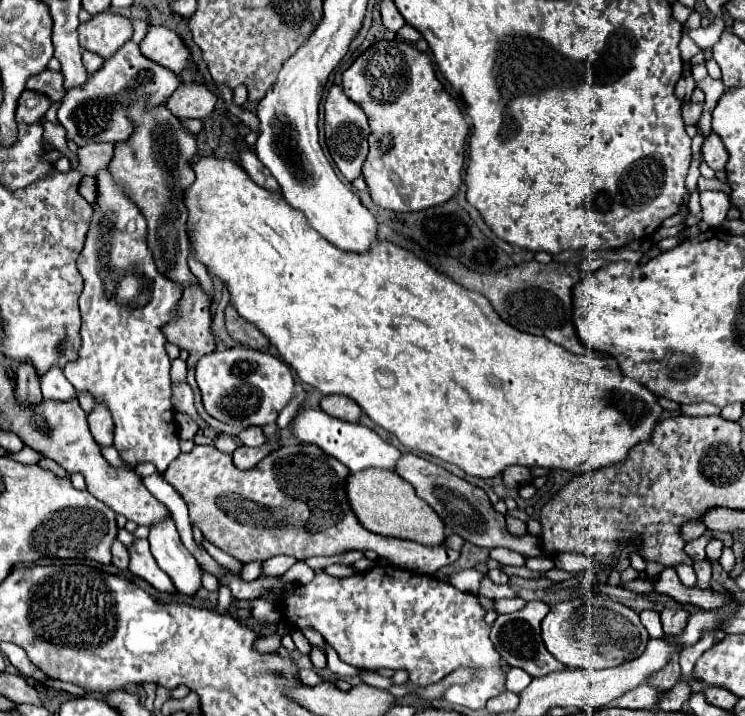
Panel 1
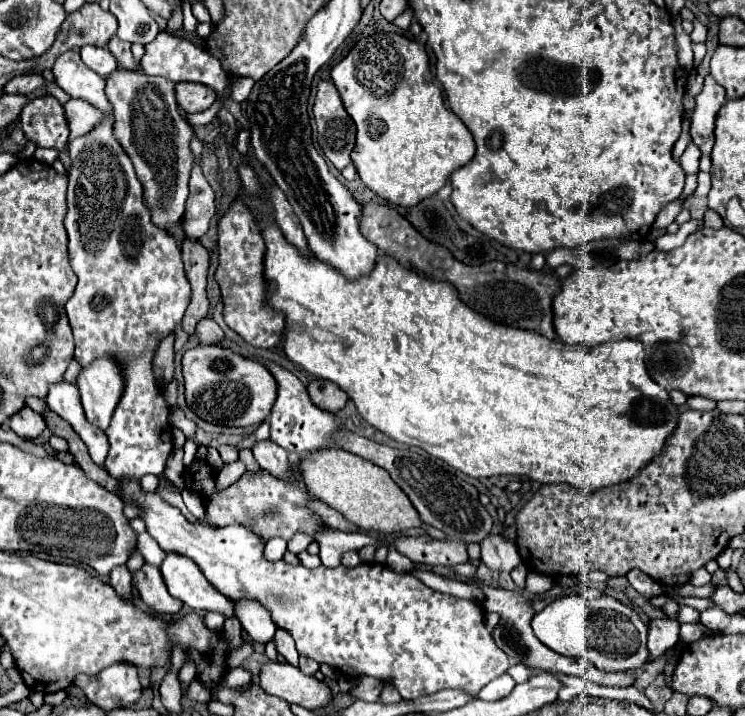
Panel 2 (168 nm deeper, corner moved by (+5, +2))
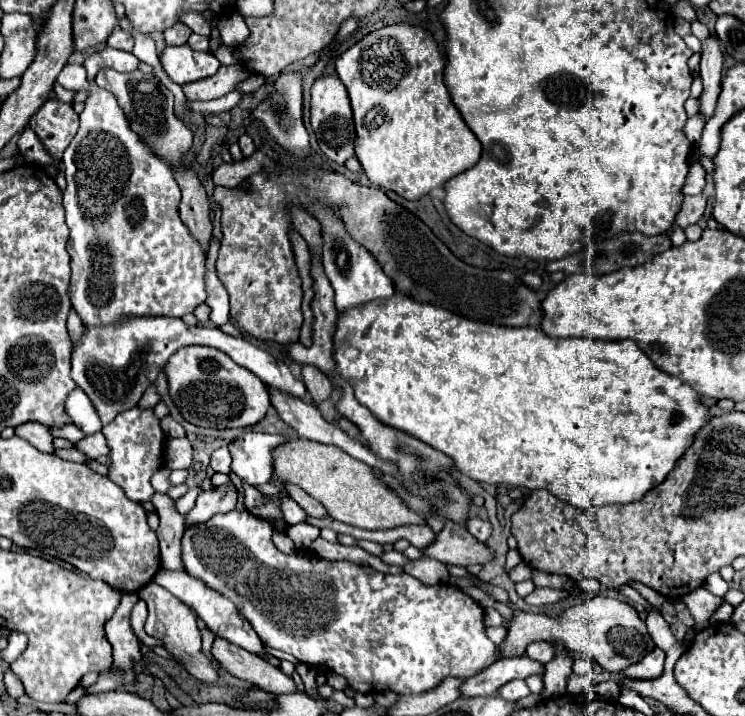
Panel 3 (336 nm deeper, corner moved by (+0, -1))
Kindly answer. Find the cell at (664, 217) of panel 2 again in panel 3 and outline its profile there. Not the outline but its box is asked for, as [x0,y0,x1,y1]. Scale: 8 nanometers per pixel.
[682,162,706,195]

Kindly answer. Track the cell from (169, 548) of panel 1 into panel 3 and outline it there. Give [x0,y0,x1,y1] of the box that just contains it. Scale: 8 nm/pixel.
[154,570,266,656]

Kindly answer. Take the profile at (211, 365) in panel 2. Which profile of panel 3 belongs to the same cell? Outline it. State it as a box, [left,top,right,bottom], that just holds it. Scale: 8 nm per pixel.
[164,346,270,428]

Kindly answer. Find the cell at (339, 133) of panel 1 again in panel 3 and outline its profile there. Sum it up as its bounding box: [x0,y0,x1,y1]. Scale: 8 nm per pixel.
[310,74,356,164]

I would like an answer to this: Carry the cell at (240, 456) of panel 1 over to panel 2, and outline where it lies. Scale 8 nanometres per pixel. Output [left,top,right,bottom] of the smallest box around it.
[217,459,247,489]

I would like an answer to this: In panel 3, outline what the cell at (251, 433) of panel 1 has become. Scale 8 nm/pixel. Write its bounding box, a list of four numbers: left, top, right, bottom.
[286,484,330,518]

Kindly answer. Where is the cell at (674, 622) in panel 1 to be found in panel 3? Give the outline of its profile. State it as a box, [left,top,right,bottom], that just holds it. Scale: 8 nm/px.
[620,648,664,680]

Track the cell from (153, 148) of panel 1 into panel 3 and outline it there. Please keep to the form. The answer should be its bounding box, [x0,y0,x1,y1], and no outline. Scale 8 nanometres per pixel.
[94,68,192,166]

